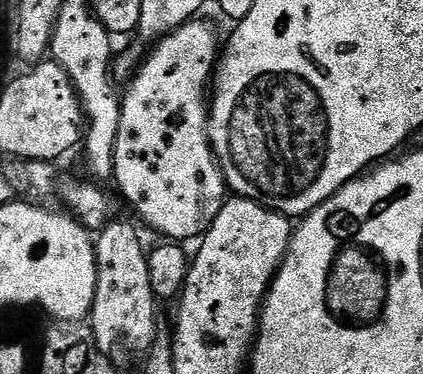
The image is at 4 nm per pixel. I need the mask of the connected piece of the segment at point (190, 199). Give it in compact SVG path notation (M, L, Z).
M191 20L178 30L174 30L171 34L164 38L157 39L153 43L154 51L146 58L146 63L139 65L135 69L134 77L129 79L127 90L124 90L124 118L127 123L130 122L146 122L146 134L129 134L123 132L118 135L116 140L116 152L114 153L114 176L113 181L118 182L117 193L130 201L130 206L155 230L156 233L162 234L163 239L173 240L179 244L185 243L185 238L201 239L206 229L213 224L216 216L220 212L222 203L228 197L228 187L226 185L226 177L222 175L222 169L218 167L218 158L214 154L213 148L210 147L210 120L208 117L208 91L212 86L212 79L216 73L216 63L220 57L220 42L218 46L218 38L214 35L214 30L206 22L198 22L202 20Z

